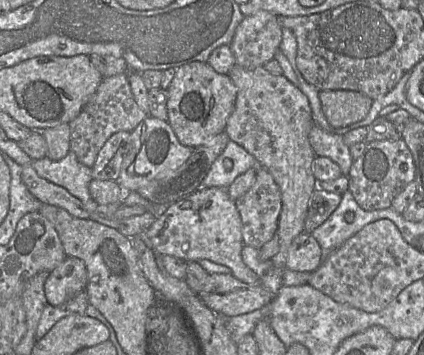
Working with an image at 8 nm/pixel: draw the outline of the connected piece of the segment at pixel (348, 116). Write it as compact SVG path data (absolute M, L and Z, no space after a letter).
M322 90L319 97L324 115L334 128L363 120L373 101L367 95L351 90Z

